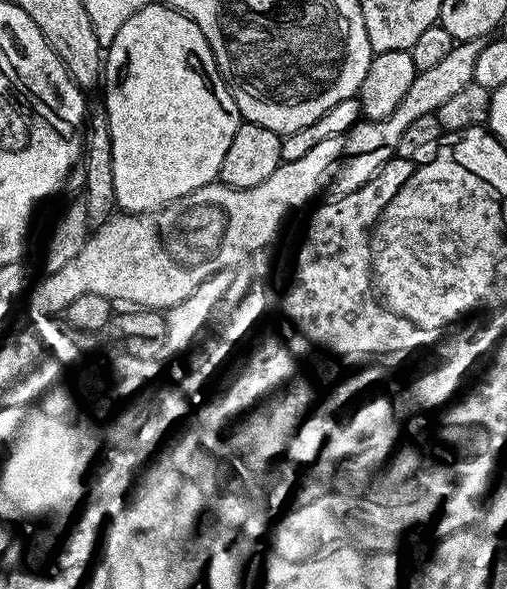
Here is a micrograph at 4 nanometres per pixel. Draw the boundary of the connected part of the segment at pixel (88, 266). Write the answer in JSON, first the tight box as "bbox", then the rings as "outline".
{"bbox":[24,39,482,325],"outline":[[[472,39],[466,43],[454,42],[451,53],[447,53],[445,60],[438,61],[432,69],[417,72],[415,81],[411,81],[411,89],[407,89],[406,96],[399,103],[399,109],[395,109],[391,117],[362,121],[356,123],[347,133],[327,137],[327,141],[315,145],[315,149],[299,157],[299,161],[282,162],[279,169],[275,169],[275,173],[271,173],[271,177],[263,181],[263,185],[255,185],[251,189],[235,189],[220,181],[214,181],[157,211],[148,211],[146,215],[121,213],[110,218],[107,225],[90,234],[87,245],[83,247],[83,253],[79,253],[79,257],[71,261],[71,265],[63,265],[63,269],[58,271],[49,271],[46,279],[38,287],[36,284],[28,292],[24,300],[25,315],[30,319],[28,322],[36,325],[44,319],[60,316],[60,311],[61,314],[68,312],[69,306],[79,301],[79,297],[87,297],[87,293],[99,293],[100,296],[114,301],[122,299],[125,303],[133,303],[129,305],[137,309],[168,309],[179,305],[179,301],[184,301],[186,297],[191,297],[191,293],[195,293],[195,289],[199,289],[199,285],[203,285],[203,281],[207,281],[215,273],[233,271],[237,266],[240,268],[248,264],[254,256],[268,248],[265,246],[280,233],[281,226],[288,221],[289,215],[320,200],[324,191],[330,191],[328,194],[333,197],[350,195],[355,189],[375,178],[381,168],[396,156],[403,129],[407,129],[411,121],[436,113],[441,105],[455,96],[455,93],[459,93],[464,86],[473,82],[475,60],[479,57],[482,46],[482,40],[479,39]]]}

